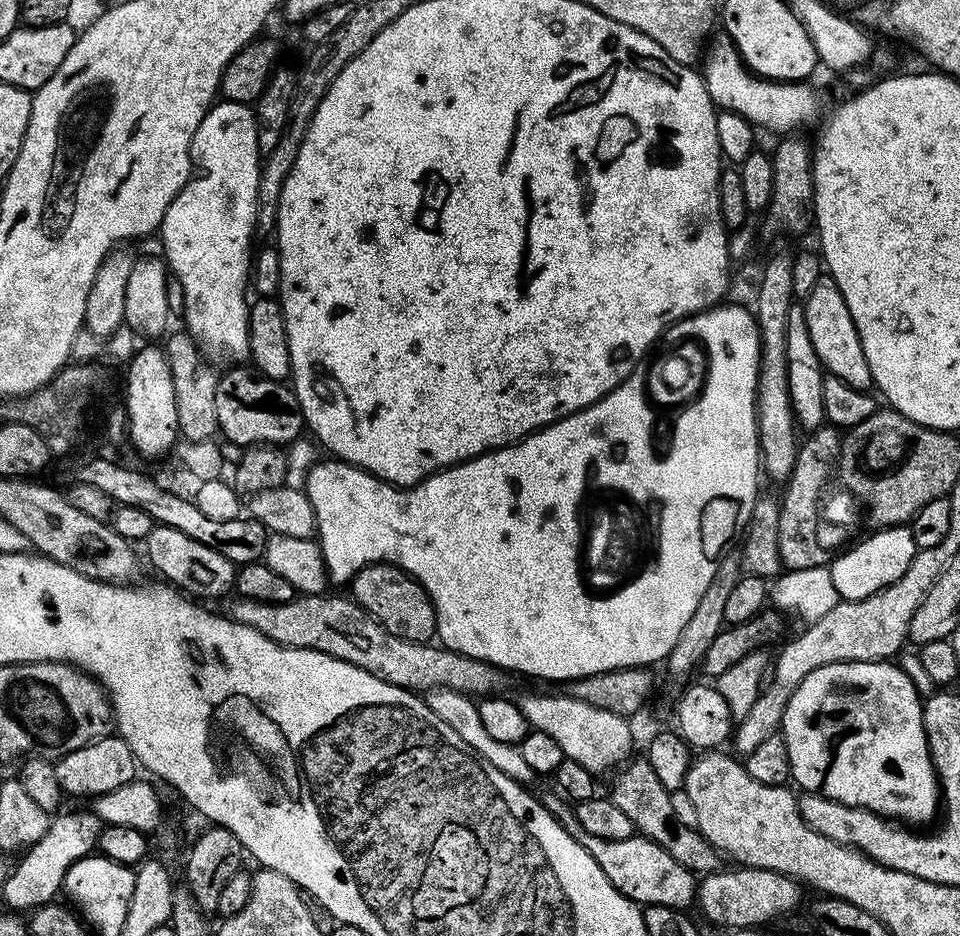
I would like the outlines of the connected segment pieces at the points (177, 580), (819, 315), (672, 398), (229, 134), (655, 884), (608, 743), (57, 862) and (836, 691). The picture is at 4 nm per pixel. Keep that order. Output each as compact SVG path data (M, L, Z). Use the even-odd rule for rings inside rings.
M165 524L153 527L146 541L146 547L148 547L149 562L165 576L161 577L169 585L175 586L181 593L192 598L200 598L196 596L224 596L227 592L233 591L238 571L237 565L232 564L230 558L222 558L222 554L218 554L216 547L202 546L202 542L194 542L190 534L182 534L182 530L174 530Z
M821 274L803 305L806 330L810 330L810 342L814 342L814 351L818 353L825 373L842 378L846 386L854 386L863 392L869 391L873 387L870 366L866 362L866 354L862 350L854 318L850 318L846 298L842 298L842 290L838 290L834 278Z
M724 307L697 312L665 328L664 335L635 370L614 391L588 408L556 420L506 448L484 452L473 460L435 472L418 484L388 484L370 472L363 472L335 458L321 459L313 464L308 472L306 491L316 518L315 535L329 581L333 585L347 585L367 564L395 564L410 573L428 591L428 597L436 608L436 636L443 647L495 664L509 673L525 672L540 680L567 682L619 668L653 666L659 660L660 663L667 661L670 650L674 650L674 642L678 642L678 634L682 634L706 586L710 586L725 555L724 547L747 528L756 505L756 483L762 480L760 438L756 430L756 395L761 385L758 371L762 351L760 329L756 327L756 317L749 309L747 312L744 308Z
M221 99L212 105L211 110L202 118L198 130L192 139L192 162L195 168L194 175L189 179L188 185L170 202L166 210L164 220L158 229L158 237L164 243L163 259L170 269L171 275L178 278L182 284L182 294L185 295L185 306L182 315L183 327L189 336L192 337L196 347L200 349L200 355L213 366L240 366L249 359L248 354L248 310L250 307L250 265L254 260L254 247L252 248L252 236L256 226L256 209L258 207L258 182L260 181L260 165L262 163L262 153L258 146L258 134L256 133L256 113L247 104Z
M559 794L551 795L543 797L542 800L549 814L592 855L594 862L598 862L598 866L602 866L602 874L606 874L606 878L625 898L634 900L641 906L664 904L666 907L677 909L686 906L684 904L690 903L691 900L693 903L694 893L698 888L693 873L688 872L686 866L682 866L682 862L674 862L674 858L670 858L666 850L662 850L662 846L639 834L621 840L603 840L597 836L591 836L589 832L582 830L573 805Z
M544 692L519 697L518 703L535 731L550 734L550 738L562 746L567 759L582 762L582 766L594 774L611 773L633 755L632 728L628 725L631 723L618 714L610 714L610 710L598 710L598 706L590 706L567 694L547 696Z
M95 811L63 812L51 817L44 837L38 843L30 845L19 857L21 860L9 871L2 886L4 900L9 904L5 905L9 909L24 914L27 908L35 910L43 908L45 904L53 903L59 897L56 895L61 895L70 866L82 857L93 855L97 851L102 821L97 818Z
M839 660L837 664L810 670L798 690L790 694L790 702L786 702L782 735L790 754L791 779L797 780L805 793L818 792L846 806L865 808L912 826L924 826L920 824L926 823L935 812L937 815L941 807L940 781L936 779L924 729L922 697L899 663Z

